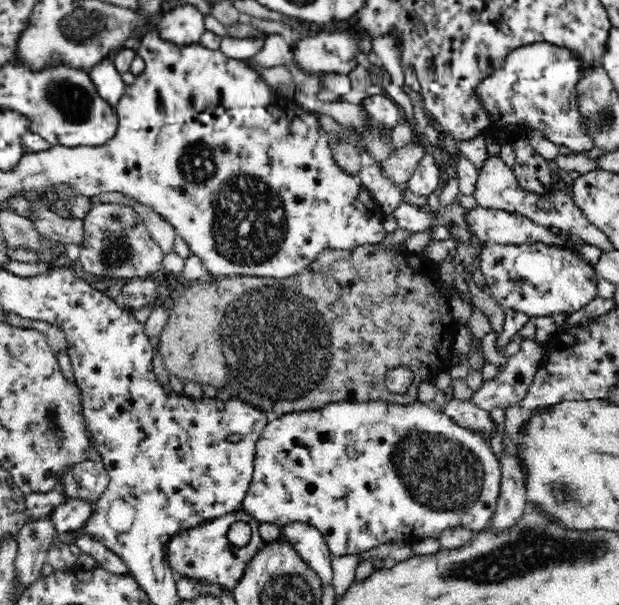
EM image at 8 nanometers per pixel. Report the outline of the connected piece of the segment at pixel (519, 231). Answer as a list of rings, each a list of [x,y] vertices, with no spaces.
[[[479,205],[473,209],[463,208],[463,218],[470,236],[473,235],[484,243],[525,244],[544,240],[570,244],[569,241],[527,216],[501,208],[483,208]]]

